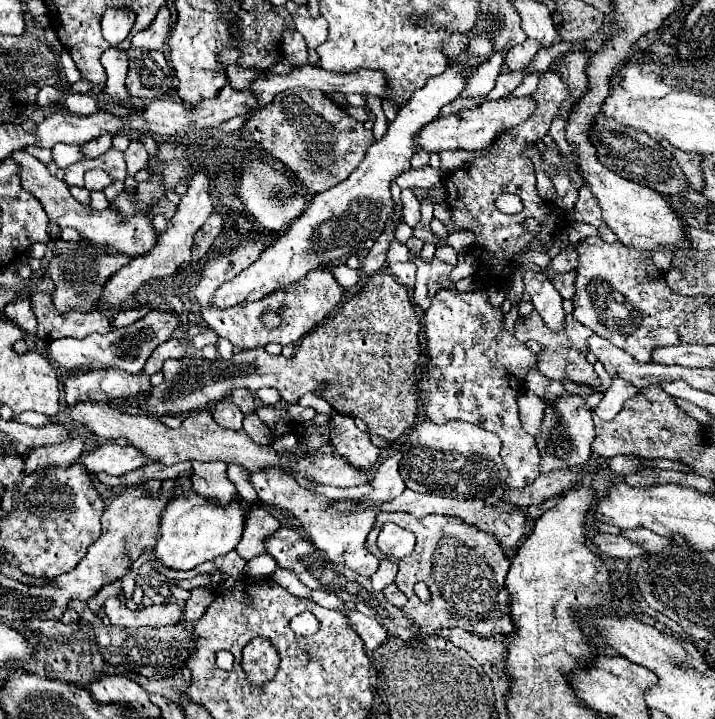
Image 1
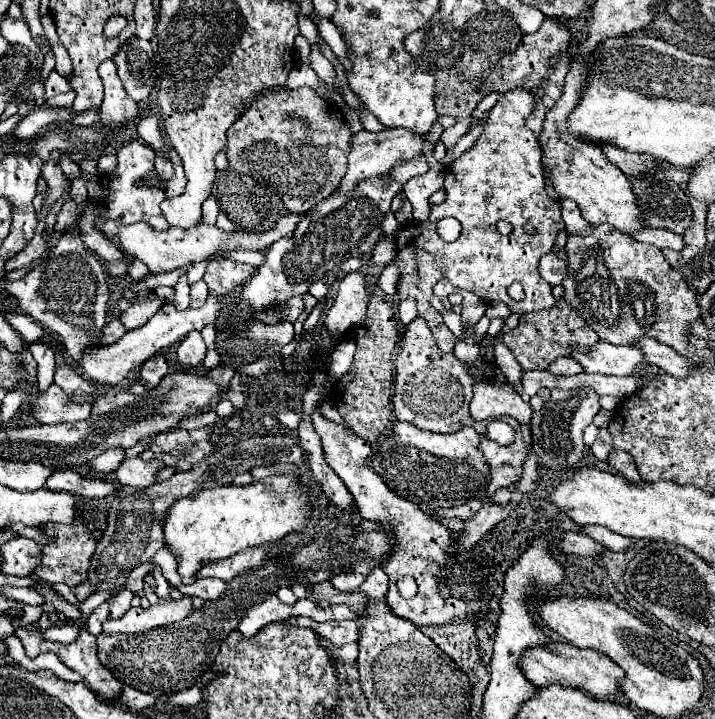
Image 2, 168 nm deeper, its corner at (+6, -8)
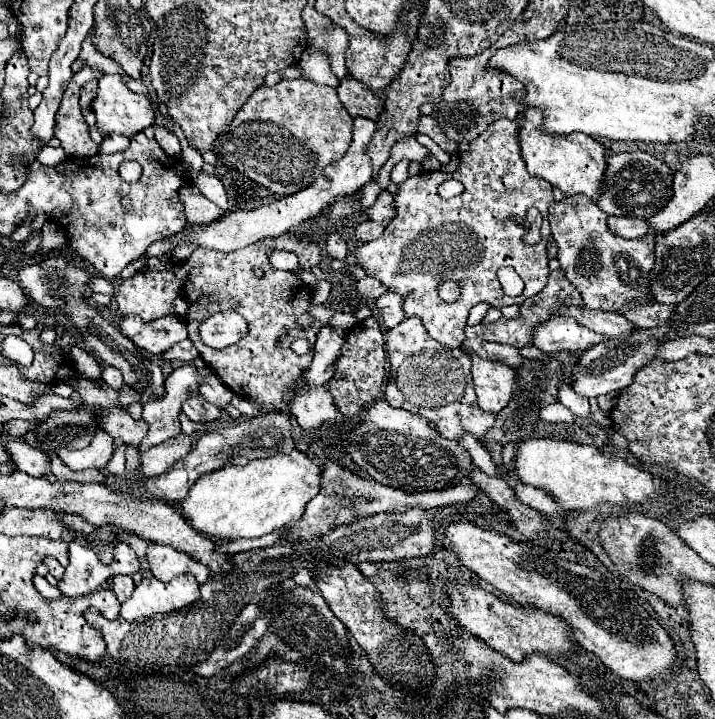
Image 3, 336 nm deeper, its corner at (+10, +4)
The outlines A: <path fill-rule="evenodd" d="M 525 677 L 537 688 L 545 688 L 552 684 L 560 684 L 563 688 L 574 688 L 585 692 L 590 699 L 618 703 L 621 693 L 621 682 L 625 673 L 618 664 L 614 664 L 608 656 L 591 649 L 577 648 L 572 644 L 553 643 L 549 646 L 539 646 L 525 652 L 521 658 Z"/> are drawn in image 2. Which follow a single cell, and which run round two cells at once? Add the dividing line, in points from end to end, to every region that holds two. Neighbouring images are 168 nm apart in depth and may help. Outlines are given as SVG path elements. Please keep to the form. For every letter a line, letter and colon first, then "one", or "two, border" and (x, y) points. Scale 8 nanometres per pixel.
A: one

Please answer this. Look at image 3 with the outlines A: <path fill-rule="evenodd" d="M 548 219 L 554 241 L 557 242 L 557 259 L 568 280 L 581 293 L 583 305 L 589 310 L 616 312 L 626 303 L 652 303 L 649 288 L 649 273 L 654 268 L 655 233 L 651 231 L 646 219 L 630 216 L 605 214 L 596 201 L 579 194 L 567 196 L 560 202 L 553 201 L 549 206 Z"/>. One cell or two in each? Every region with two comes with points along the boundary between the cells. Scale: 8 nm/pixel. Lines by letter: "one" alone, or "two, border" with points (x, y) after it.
A: two, border (608, 215), (607, 228), (623, 237), (654, 234)

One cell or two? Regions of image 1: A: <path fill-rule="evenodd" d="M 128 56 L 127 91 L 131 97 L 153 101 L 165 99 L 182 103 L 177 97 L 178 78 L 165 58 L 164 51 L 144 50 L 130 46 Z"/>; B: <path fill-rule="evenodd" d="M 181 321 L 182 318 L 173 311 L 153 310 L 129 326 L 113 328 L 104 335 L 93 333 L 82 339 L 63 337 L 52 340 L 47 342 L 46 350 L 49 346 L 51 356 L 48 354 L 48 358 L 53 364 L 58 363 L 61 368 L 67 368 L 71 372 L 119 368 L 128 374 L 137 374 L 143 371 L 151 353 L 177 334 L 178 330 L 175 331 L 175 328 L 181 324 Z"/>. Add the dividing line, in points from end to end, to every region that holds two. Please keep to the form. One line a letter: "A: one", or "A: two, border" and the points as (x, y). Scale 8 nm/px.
A: one
B: one

